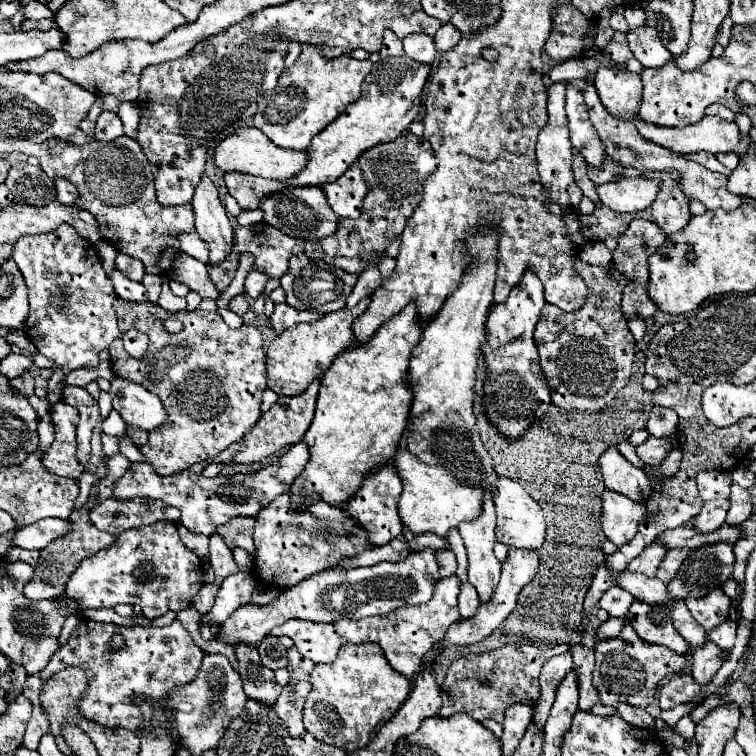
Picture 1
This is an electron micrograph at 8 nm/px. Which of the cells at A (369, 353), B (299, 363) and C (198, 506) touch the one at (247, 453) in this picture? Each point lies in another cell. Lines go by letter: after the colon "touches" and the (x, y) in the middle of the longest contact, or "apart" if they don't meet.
A: touches (314, 410)
B: touches (303, 391)
C: touches (295, 444)

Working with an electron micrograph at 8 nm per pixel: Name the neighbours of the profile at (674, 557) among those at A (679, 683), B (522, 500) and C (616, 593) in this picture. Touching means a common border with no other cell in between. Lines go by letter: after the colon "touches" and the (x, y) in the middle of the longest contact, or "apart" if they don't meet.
A: apart
B: apart
C: apart

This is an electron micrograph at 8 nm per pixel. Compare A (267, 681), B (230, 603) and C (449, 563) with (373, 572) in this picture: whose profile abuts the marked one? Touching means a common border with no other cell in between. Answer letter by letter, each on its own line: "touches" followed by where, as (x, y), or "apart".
A: touches (246, 644)
B: touches (233, 613)
C: touches (437, 564)

